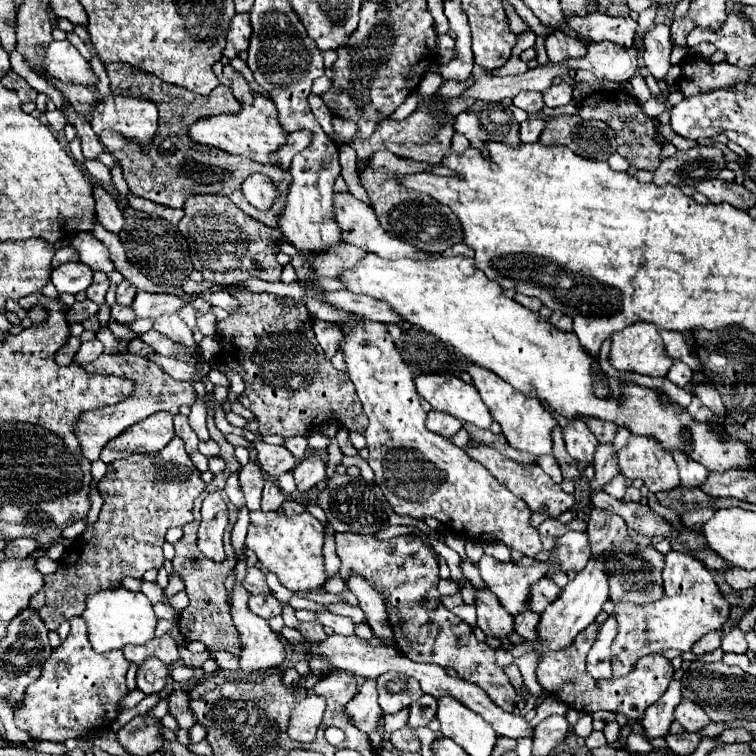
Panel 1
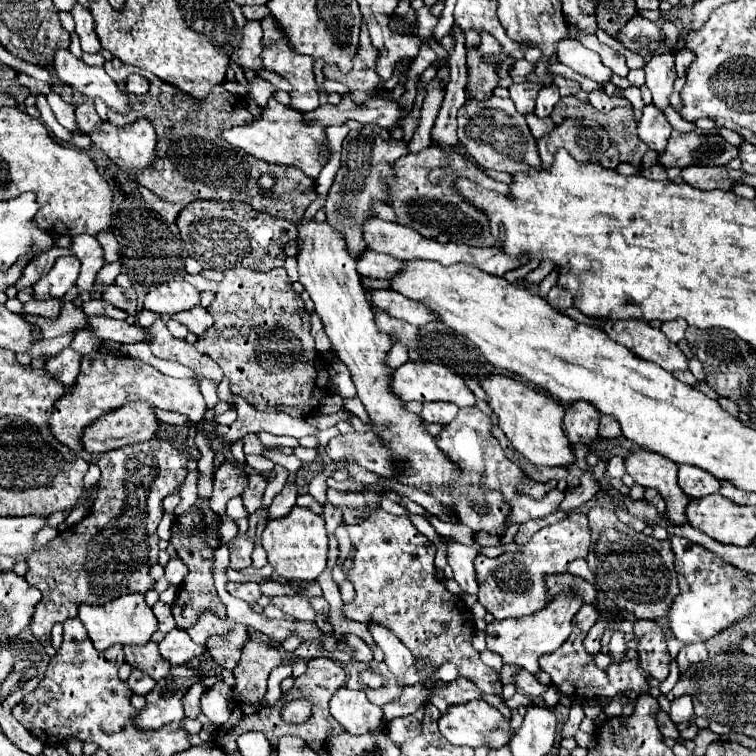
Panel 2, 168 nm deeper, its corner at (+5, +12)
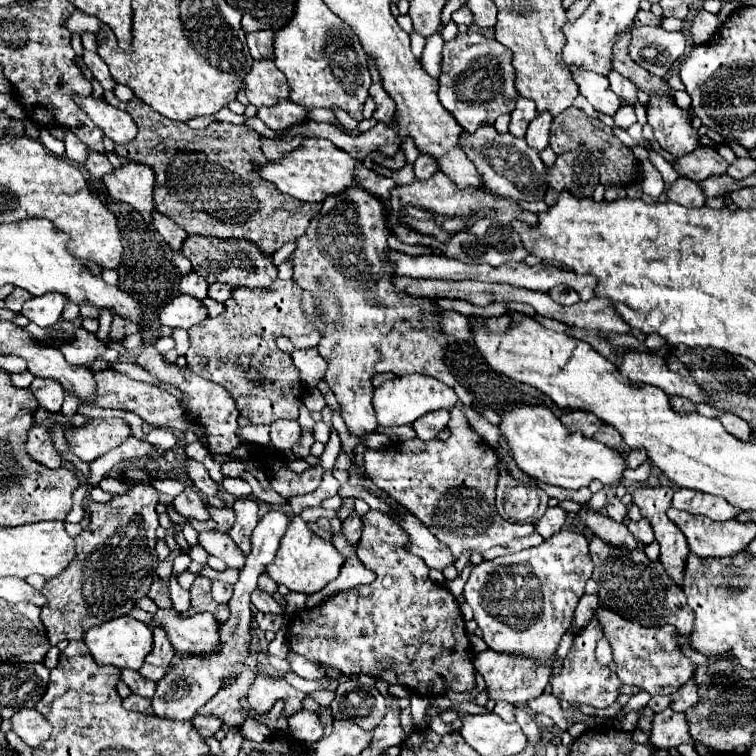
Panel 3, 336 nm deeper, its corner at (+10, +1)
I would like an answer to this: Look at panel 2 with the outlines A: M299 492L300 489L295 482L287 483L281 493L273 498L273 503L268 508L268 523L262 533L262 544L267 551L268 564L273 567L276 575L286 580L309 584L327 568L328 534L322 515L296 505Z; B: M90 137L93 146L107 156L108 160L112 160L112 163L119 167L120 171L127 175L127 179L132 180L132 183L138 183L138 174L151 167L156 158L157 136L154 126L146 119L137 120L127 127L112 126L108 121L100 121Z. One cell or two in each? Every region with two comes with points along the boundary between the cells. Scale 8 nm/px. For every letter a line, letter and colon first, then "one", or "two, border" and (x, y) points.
A: two, border (295, 504), (281, 518), (268, 520)
B: one

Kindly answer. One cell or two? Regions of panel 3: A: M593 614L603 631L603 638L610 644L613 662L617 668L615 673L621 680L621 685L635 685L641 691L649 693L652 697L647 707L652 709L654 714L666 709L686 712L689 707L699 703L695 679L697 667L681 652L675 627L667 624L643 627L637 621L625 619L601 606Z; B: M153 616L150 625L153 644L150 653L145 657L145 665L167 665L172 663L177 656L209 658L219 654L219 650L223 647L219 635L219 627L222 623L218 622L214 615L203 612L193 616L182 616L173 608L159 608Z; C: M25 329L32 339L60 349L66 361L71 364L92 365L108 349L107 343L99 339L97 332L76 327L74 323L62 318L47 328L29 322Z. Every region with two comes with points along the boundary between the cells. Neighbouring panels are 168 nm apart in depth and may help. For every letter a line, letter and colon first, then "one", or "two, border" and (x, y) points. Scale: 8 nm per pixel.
A: two, border (694, 676), (672, 693), (652, 696)
B: two, border (152, 628), (155, 625), (162, 627), (177, 655)
C: one

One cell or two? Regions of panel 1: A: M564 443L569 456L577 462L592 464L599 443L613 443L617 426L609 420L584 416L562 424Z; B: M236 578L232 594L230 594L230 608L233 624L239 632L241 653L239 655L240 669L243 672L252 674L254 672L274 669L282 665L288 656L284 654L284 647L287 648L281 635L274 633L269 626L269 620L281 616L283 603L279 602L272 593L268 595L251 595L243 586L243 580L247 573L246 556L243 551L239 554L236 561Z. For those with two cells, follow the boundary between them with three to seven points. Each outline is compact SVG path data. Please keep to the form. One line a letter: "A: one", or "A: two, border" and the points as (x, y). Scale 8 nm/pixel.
A: two, border (581, 418), (589, 430), (599, 442)
B: two, border (251, 595), (247, 600), (247, 606), (254, 613), (268, 621)

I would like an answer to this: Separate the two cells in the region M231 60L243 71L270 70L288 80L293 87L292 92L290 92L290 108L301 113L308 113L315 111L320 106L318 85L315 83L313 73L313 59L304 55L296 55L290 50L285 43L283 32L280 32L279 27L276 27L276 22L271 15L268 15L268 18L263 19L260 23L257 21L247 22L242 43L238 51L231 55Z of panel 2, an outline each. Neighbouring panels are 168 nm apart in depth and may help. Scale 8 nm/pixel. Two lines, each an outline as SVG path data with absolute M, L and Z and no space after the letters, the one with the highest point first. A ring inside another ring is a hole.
M268 15L267 19L263 19L260 22L263 28L263 44L264 50L262 53L262 62L266 70L276 72L281 75L282 78L288 80L293 89L290 92L290 108L295 109L301 113L308 113L315 111L320 106L318 85L315 83L315 76L313 73L313 59L310 59L304 55L296 55L285 43L283 32L279 31L279 27L276 27L276 22L272 19L271 15Z
M248 21L244 28L242 43L231 55L231 60L243 71L259 72L266 70L262 62L263 28L257 21Z

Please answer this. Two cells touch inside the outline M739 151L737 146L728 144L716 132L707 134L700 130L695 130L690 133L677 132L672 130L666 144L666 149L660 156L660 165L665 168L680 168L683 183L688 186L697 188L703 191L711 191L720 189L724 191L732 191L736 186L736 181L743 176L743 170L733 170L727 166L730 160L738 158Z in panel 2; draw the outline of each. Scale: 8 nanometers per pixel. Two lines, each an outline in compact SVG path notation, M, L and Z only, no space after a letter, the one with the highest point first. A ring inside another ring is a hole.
M672 130L666 149L660 156L660 165L665 168L690 166L722 167L738 158L737 146L728 144L716 132L707 134L700 130L690 133Z
M690 166L681 170L680 178L683 183L688 186L703 191L711 191L720 189L724 191L732 191L736 186L736 181L743 176L743 170L733 170L729 166L722 167L703 167Z

